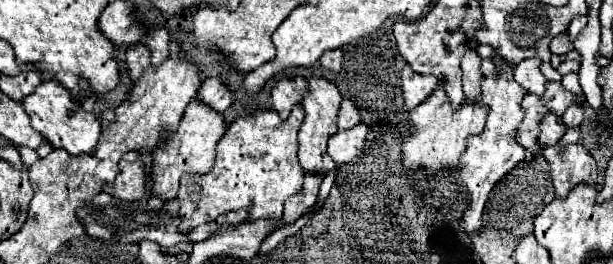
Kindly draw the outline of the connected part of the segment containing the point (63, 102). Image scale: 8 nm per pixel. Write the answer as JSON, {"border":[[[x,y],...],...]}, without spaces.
{"border":[[[44,80],[42,86],[38,86],[22,104],[32,120],[32,128],[38,130],[40,134],[44,134],[44,138],[54,146],[54,148],[64,148],[68,154],[76,156],[80,152],[86,154],[94,154],[96,144],[102,136],[102,122],[90,114],[84,112],[80,102],[76,102],[72,98],[72,94],[60,86],[54,80]]]}

